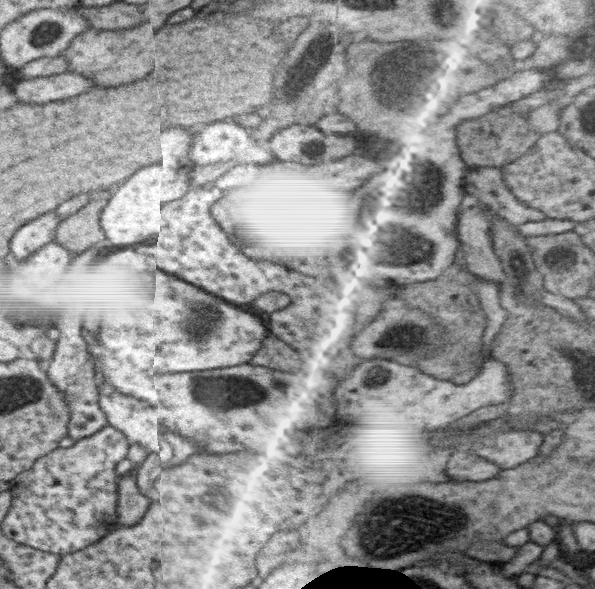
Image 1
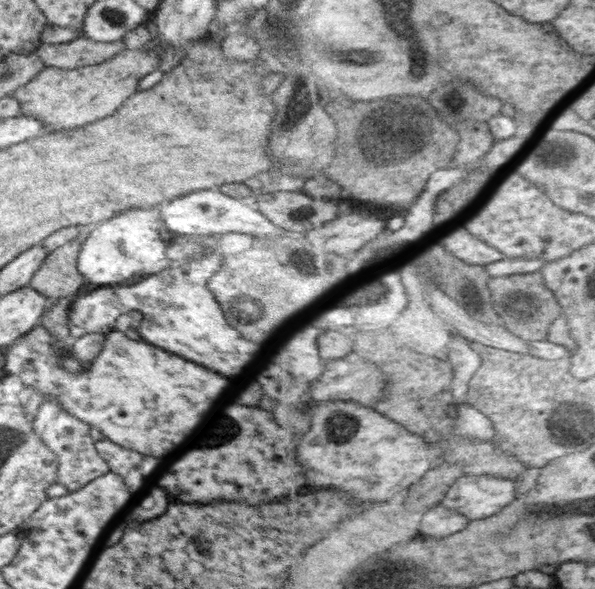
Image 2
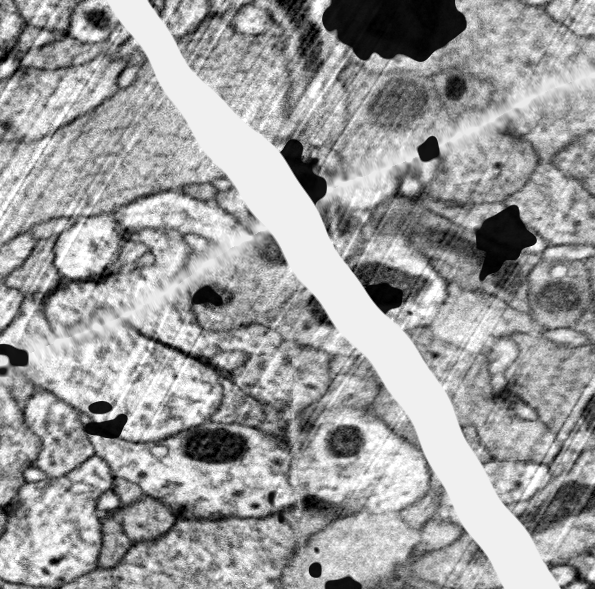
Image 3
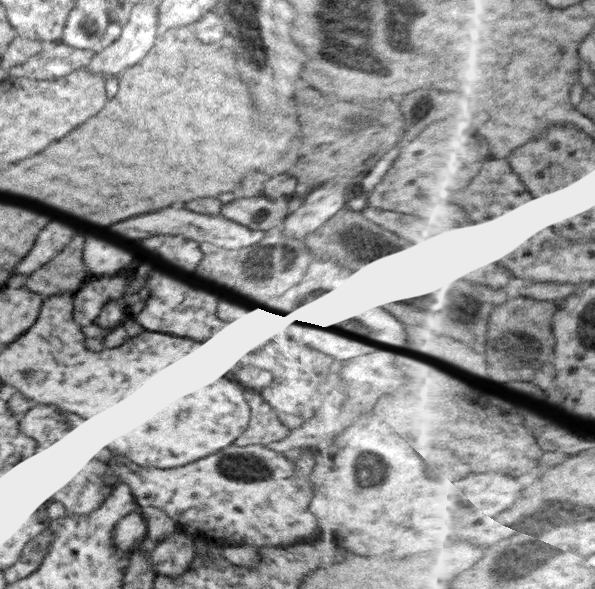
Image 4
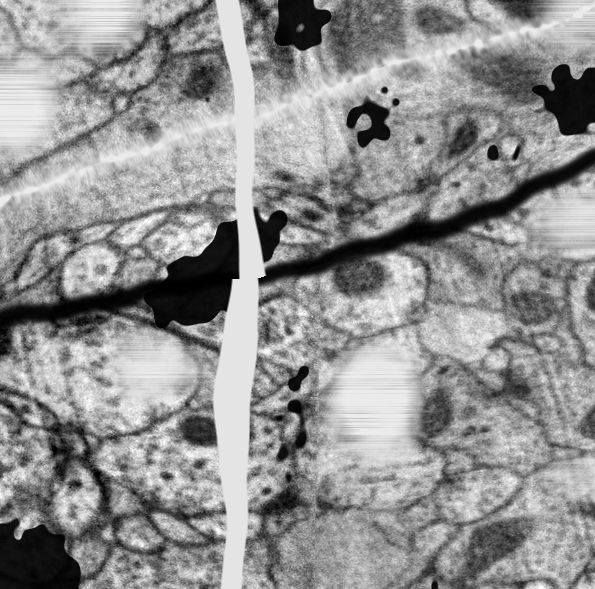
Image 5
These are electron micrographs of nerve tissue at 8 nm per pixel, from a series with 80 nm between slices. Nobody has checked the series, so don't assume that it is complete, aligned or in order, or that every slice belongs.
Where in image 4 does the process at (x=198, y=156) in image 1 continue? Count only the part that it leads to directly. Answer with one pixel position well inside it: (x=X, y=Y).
(x=211, y=229)

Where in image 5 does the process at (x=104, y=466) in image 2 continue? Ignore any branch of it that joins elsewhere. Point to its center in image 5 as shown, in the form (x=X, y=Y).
(x=29, y=459)

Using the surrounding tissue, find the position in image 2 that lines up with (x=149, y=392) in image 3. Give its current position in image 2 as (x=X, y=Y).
(x=167, y=411)

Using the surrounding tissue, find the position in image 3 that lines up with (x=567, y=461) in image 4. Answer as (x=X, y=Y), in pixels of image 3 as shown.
(x=584, y=453)

